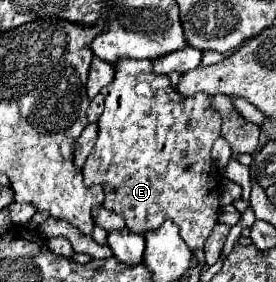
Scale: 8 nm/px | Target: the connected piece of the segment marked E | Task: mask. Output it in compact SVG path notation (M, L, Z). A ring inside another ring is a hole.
M119 59L115 63L115 79L103 91L105 109L99 117L99 137L93 153L83 165L85 185L101 183L105 191L103 207L121 215L127 229L139 235L155 231L165 219L173 219L187 247L201 249L211 235L219 215L219 183L217 169L211 163L213 141L221 135L221 115L211 107L213 97L197 93L193 97L179 95L173 91L167 75L153 71L153 61Z

